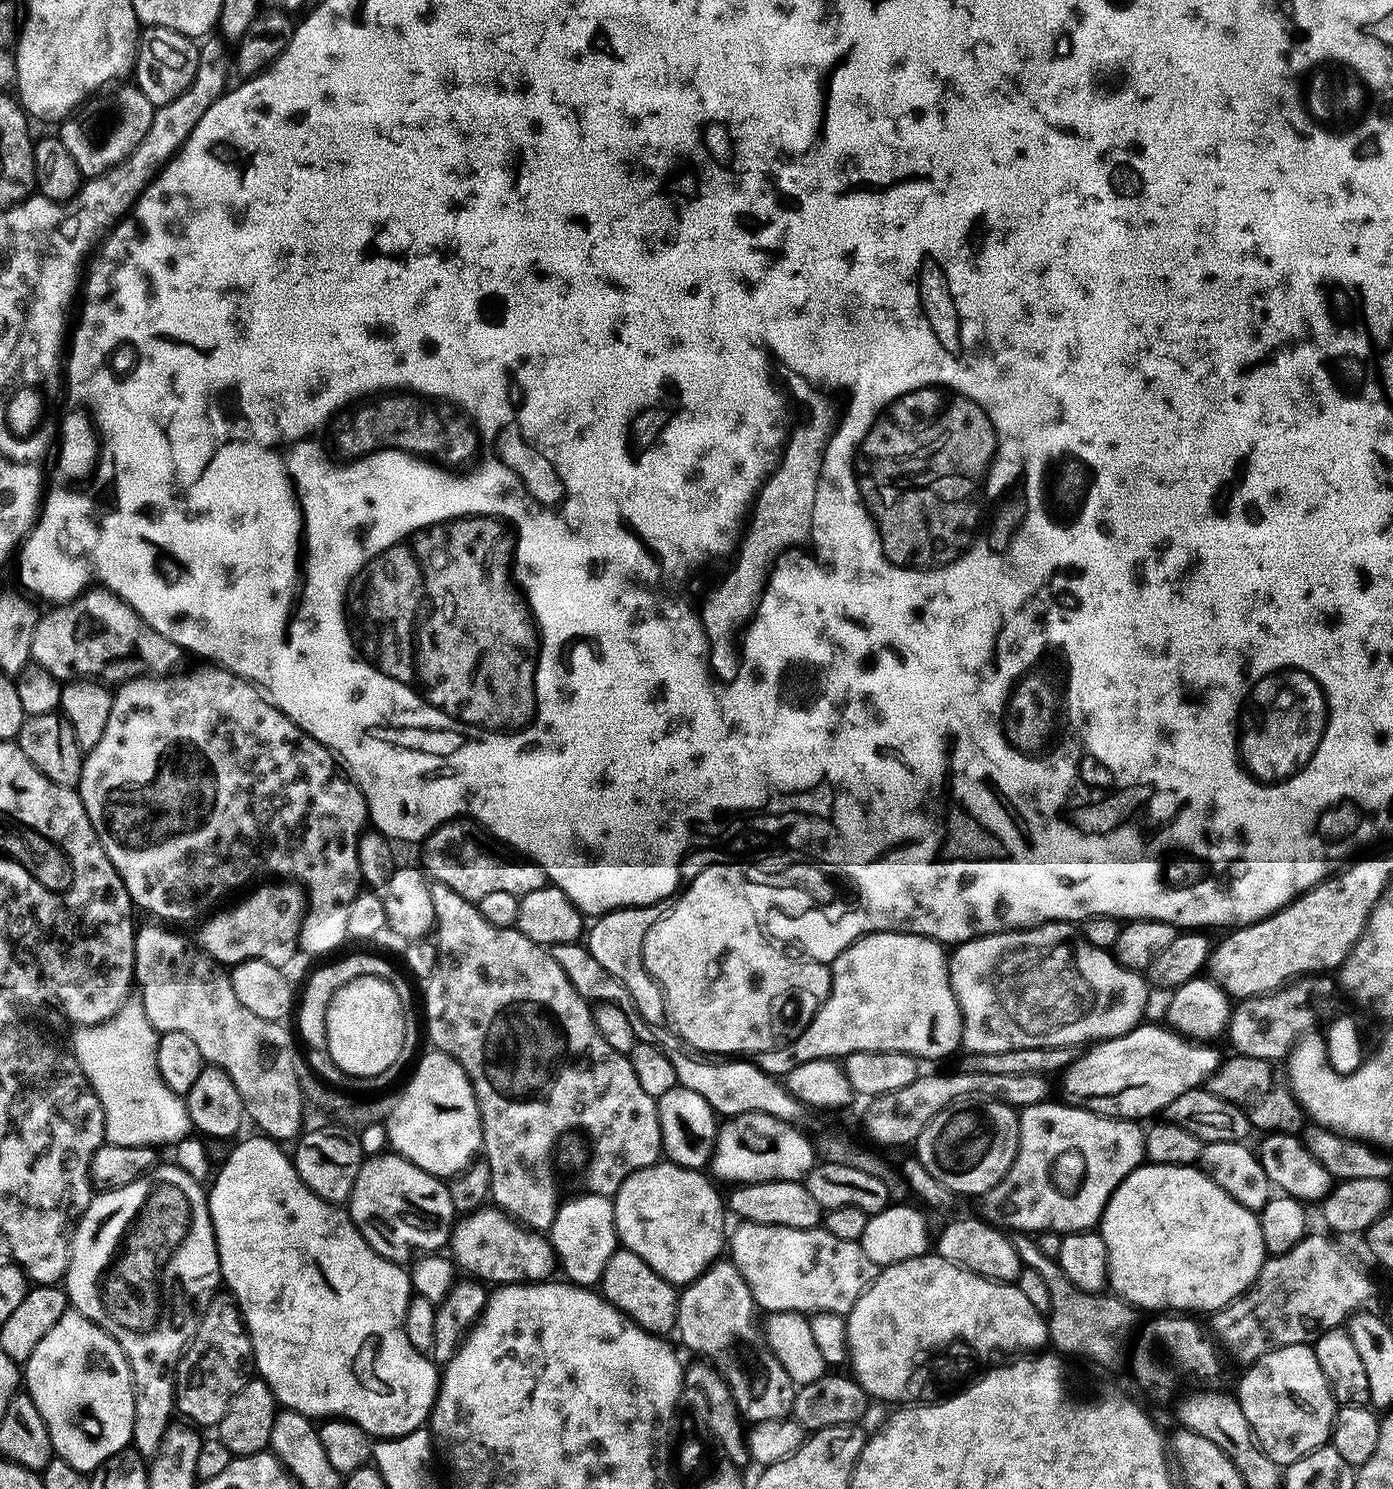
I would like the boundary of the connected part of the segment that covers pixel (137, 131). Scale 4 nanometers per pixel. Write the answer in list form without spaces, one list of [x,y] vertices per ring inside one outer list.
[[[128,82],[97,91],[84,101],[79,111],[59,125],[58,135],[62,146],[70,150],[70,158],[74,158],[81,177],[91,178],[109,172],[135,150],[138,142],[146,138],[146,130],[150,130],[156,108],[135,83],[124,83]]]

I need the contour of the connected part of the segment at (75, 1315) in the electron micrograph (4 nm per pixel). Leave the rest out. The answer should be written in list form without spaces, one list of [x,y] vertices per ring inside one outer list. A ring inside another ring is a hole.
[[[64,1312],[62,1318],[50,1326],[46,1338],[34,1346],[34,1354],[30,1354],[28,1363],[23,1365],[22,1380],[34,1406],[38,1406],[38,1414],[42,1414],[42,1422],[46,1422],[53,1453],[59,1459],[70,1462],[70,1466],[79,1472],[95,1472],[98,1465],[131,1445],[136,1413],[136,1386],[132,1382],[132,1367],[116,1339],[81,1312]]]

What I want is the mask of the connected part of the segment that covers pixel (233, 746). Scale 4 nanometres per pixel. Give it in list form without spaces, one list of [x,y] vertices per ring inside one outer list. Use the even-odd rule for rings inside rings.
[[[212,671],[216,672],[192,672],[189,676],[178,677],[173,684],[168,678],[153,678],[148,674],[125,679],[119,685],[121,688],[115,689],[112,697],[112,709],[110,718],[106,718],[102,742],[89,749],[85,757],[78,791],[100,844],[106,850],[114,870],[118,870],[133,905],[137,909],[145,908],[164,920],[173,920],[176,924],[192,924],[195,920],[203,921],[213,911],[211,908],[227,894],[228,888],[240,888],[259,876],[268,875],[268,878],[287,878],[302,886],[306,893],[306,911],[304,920],[300,923],[298,941],[301,953],[309,952],[312,956],[327,957],[337,951],[335,948],[347,938],[348,932],[356,940],[374,939],[380,931],[388,928],[388,919],[384,901],[377,893],[371,890],[360,892],[362,881],[356,847],[370,820],[368,804],[360,792],[360,787],[348,778],[343,780],[342,777],[336,776],[332,780],[332,771],[337,764],[333,753],[310,734],[306,734],[286,713],[274,707],[271,700],[267,699],[265,693],[256,685],[234,675],[233,672]]]

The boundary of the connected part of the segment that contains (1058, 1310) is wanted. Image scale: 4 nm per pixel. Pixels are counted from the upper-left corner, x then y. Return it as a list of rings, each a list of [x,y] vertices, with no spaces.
[[[1013,1231],[1010,1239],[1021,1265],[1035,1270],[1046,1281],[1046,1290],[1050,1290],[1050,1310],[1046,1314],[1046,1319],[1051,1347],[1057,1353],[1064,1348],[1072,1348],[1076,1354],[1080,1351],[1084,1355],[1084,1360],[1088,1362],[1093,1360],[1096,1364],[1114,1363],[1120,1356],[1120,1347],[1123,1346],[1128,1331],[1130,1336],[1137,1323],[1135,1316],[1137,1313],[1133,1305],[1115,1294],[1078,1290],[1078,1286],[1074,1286],[1070,1278],[1066,1278],[1059,1263],[1053,1257],[1042,1254],[1042,1250],[1038,1250],[1035,1239],[1029,1233]]]

